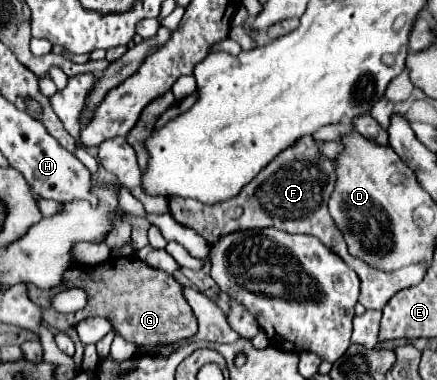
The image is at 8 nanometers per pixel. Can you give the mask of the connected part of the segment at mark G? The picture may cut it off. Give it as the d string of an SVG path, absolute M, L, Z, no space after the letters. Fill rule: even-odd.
M117 257L101 265L79 265L79 267L69 269L63 277L67 285L75 283L77 287L83 287L89 295L89 303L85 309L77 313L63 315L49 307L49 299L53 293L51 289L41 291L35 285L29 285L29 297L45 309L43 323L49 327L67 331L77 321L83 321L91 315L107 317L113 325L113 331L137 347L135 355L145 353L143 349L147 345L175 343L175 341L195 335L197 331L197 319L181 293L181 285L169 273L165 271L161 273L161 269L145 265L137 257Z

